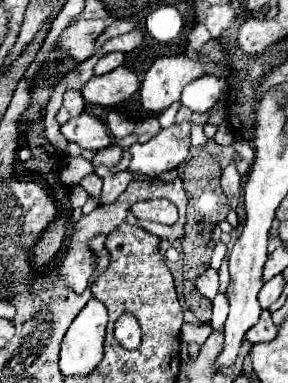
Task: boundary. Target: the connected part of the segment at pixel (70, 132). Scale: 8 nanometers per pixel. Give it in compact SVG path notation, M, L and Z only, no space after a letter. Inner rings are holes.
M83 113L81 117L67 121L61 127L61 133L65 135L67 141L79 143L83 149L105 149L111 145L111 139L103 121L89 113Z

